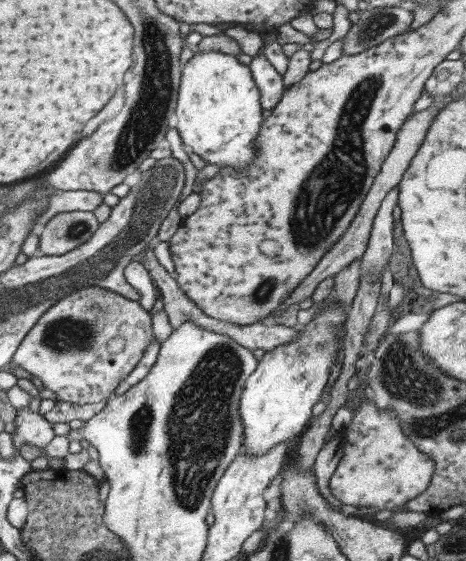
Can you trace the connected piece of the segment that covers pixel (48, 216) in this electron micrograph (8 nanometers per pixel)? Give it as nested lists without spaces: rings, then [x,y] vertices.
[[[56,190],[56,195],[48,200],[48,207],[38,212],[36,223],[45,225],[58,213],[70,211],[95,212],[100,207],[104,195],[95,191],[62,191]]]

